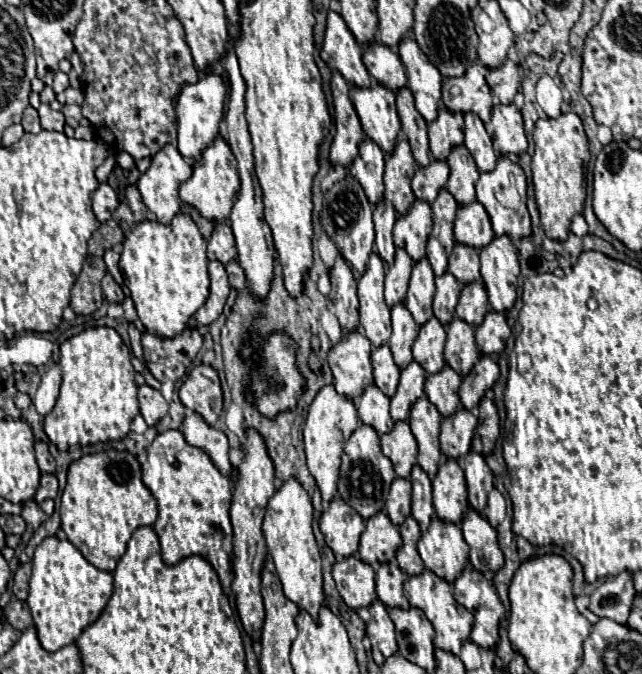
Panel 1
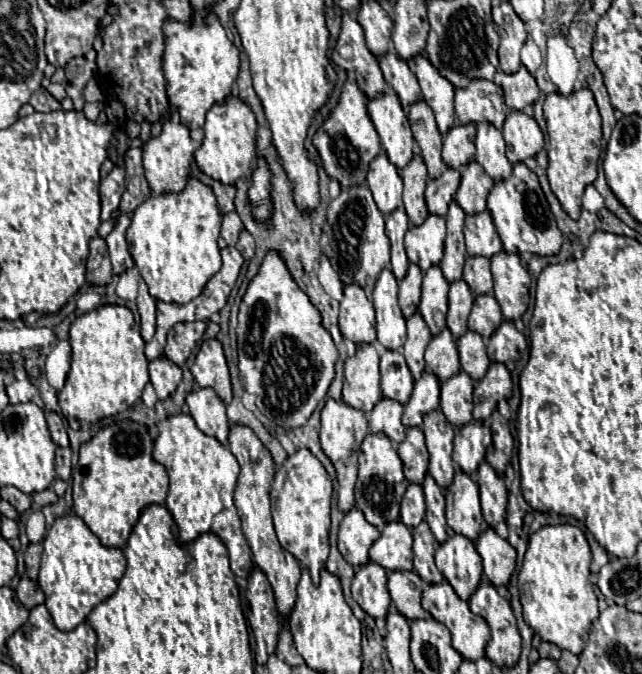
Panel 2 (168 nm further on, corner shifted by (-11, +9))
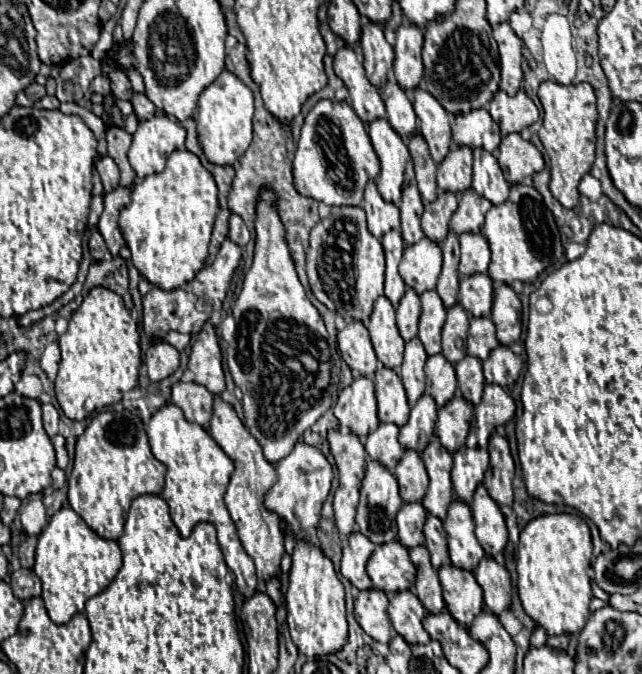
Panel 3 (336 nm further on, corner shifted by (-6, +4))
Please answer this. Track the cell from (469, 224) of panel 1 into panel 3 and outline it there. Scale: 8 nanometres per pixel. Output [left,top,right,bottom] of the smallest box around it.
[458,233,490,277]

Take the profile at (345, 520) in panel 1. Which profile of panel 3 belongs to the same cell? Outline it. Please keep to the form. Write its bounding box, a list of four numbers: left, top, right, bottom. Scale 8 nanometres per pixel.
[340,533,374,591]

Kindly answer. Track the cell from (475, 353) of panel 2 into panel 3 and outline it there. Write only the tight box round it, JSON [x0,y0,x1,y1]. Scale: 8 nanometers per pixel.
[456,355,484,405]

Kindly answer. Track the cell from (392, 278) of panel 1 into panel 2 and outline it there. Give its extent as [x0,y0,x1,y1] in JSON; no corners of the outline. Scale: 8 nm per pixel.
[399,264,423,318]

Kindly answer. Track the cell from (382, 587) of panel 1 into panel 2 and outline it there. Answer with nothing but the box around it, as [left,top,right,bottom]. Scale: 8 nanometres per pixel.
[387,570,429,620]

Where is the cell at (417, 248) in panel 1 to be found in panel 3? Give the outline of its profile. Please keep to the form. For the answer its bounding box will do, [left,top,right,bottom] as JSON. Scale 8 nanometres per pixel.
[400,239,442,295]

